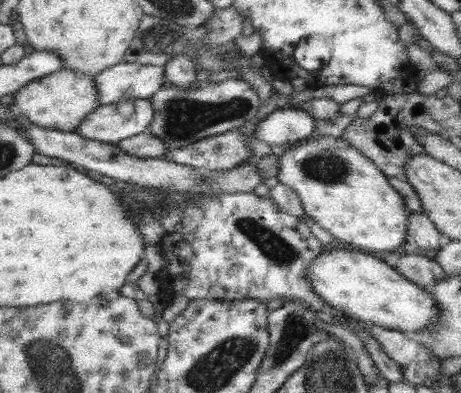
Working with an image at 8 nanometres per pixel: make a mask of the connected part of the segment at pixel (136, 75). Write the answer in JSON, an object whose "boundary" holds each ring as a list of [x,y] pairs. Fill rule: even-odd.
{"boundary":[[[120,63],[95,76],[101,104],[118,103],[123,99],[151,99],[166,86],[166,68],[137,63]]]}

